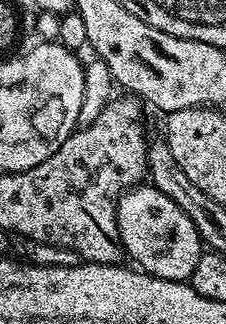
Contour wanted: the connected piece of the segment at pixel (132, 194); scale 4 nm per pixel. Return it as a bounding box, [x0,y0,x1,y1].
[117,185,205,283]

